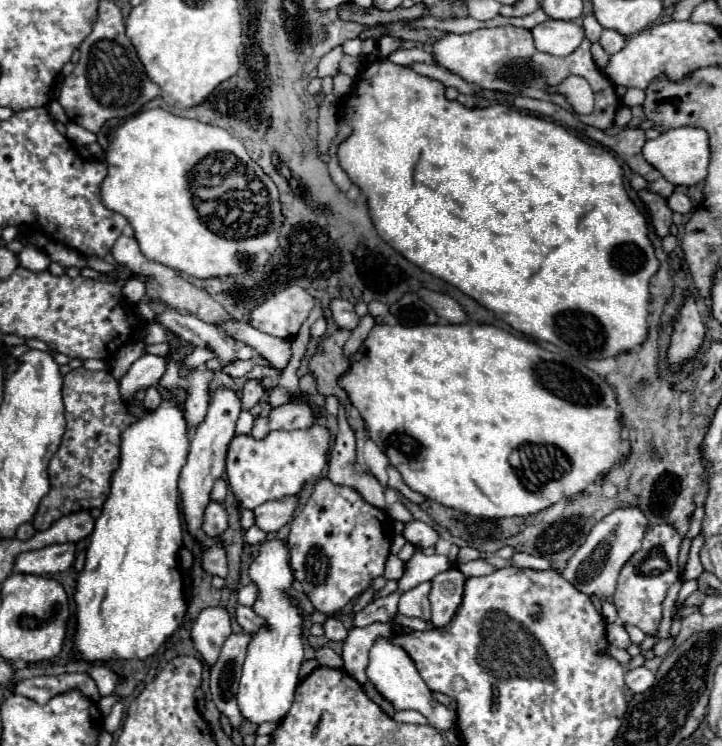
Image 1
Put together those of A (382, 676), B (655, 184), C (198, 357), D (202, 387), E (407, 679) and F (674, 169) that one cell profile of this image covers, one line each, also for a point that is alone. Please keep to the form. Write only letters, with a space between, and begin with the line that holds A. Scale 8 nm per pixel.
A E
B
C
D
F

